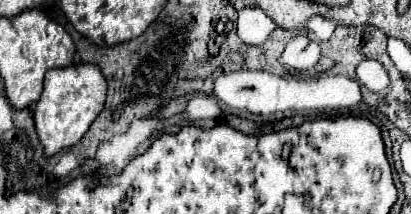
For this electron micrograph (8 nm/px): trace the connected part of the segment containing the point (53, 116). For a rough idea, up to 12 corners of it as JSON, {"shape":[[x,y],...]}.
{"shape":[[95,64],[47,72],[33,110],[51,158],[75,146],[103,110]]}

